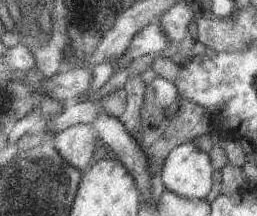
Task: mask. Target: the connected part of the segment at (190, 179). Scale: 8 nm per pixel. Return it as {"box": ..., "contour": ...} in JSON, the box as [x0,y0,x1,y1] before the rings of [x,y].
{"box":[163,144,211,200],"contour":[[[183,144],[171,152],[163,166],[163,182],[167,192],[175,192],[189,200],[201,200],[211,188],[211,164],[207,154],[191,144]]]}

